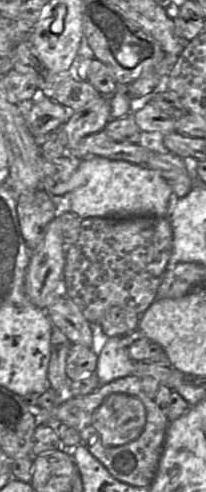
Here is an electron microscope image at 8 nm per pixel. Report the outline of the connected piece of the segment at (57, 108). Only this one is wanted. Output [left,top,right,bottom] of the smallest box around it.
[25,89,74,137]

